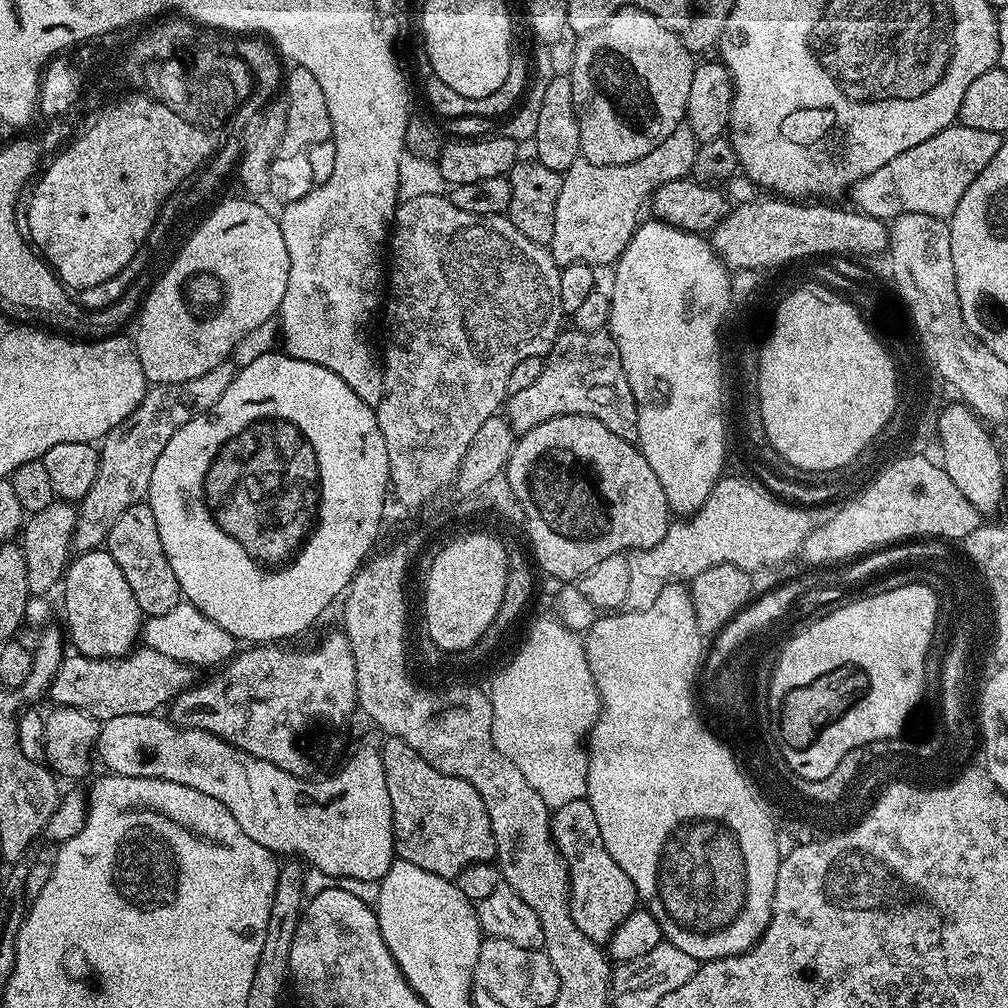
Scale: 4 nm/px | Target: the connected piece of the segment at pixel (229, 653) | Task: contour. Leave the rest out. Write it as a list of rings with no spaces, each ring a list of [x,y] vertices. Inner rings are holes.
[[[181,602],[166,614],[147,617],[142,624],[142,644],[145,648],[156,650],[158,654],[166,654],[166,658],[183,660],[185,664],[193,666],[216,663],[219,665],[221,662],[231,660],[238,651],[235,636],[222,630],[218,622],[206,618],[202,610],[187,602]]]

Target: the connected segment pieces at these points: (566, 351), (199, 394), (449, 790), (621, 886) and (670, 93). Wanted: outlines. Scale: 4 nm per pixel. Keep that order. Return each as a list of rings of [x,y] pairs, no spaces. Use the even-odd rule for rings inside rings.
[[[561,331],[544,360],[542,374],[526,390],[511,393],[506,400],[506,419],[513,433],[523,434],[534,430],[534,426],[542,426],[542,422],[550,422],[550,418],[559,416],[589,416],[606,426],[613,434],[623,440],[638,441],[638,406],[634,402],[634,394],[630,390],[630,382],[626,378],[626,370],[622,366],[622,358],[618,354],[618,346],[607,331],[578,332]]]
[[[231,359],[224,360],[214,370],[206,370],[198,378],[190,378],[190,382],[174,382],[173,384],[153,384],[142,398],[142,402],[114,430],[104,435],[99,445],[100,461],[98,474],[94,478],[94,486],[79,501],[76,511],[76,525],[72,535],[72,546],[77,553],[97,551],[107,541],[114,522],[118,522],[124,511],[130,506],[141,503],[147,497],[150,478],[154,475],[154,465],[166,450],[166,442],[190,422],[198,414],[210,410],[222,394],[234,382],[238,369]]]
[[[391,738],[383,742],[380,757],[386,770],[386,790],[390,790],[395,855],[430,870],[430,874],[449,878],[459,877],[459,872],[471,864],[491,861],[496,855],[496,839],[478,790],[462,778],[434,770],[406,742]]]
[[[587,799],[566,802],[566,806],[551,813],[550,819],[552,839],[568,863],[568,905],[574,926],[578,926],[578,930],[582,930],[582,934],[586,934],[586,938],[595,944],[607,945],[614,930],[622,926],[622,922],[638,907],[634,882],[630,882],[630,878],[626,878],[626,870],[622,870],[622,866],[610,858],[610,850],[606,850],[606,842],[602,842],[602,830],[598,830],[598,818],[594,818],[594,810]]]
[[[619,8],[605,24],[598,26],[598,30],[585,32],[577,40],[580,41],[577,42],[576,53],[572,56],[570,75],[574,86],[574,110],[578,118],[581,157],[594,162],[594,166],[618,166],[619,164],[638,162],[638,158],[646,158],[646,154],[650,154],[650,150],[654,150],[654,146],[666,142],[666,138],[670,138],[670,134],[674,134],[676,127],[685,123],[686,98],[690,98],[690,82],[694,78],[696,69],[693,53],[689,52],[684,41],[676,33],[671,32],[659,18],[641,8]]]

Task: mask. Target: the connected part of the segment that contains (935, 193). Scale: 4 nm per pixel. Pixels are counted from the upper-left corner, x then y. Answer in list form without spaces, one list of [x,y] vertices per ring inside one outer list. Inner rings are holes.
[[[962,123],[902,150],[898,158],[890,158],[886,166],[866,174],[850,189],[850,197],[857,209],[875,220],[891,222],[902,214],[930,214],[939,220],[948,220],[962,199],[962,194],[970,187],[970,182],[986,170],[990,158],[998,154],[1002,136],[990,130],[974,130]]]

